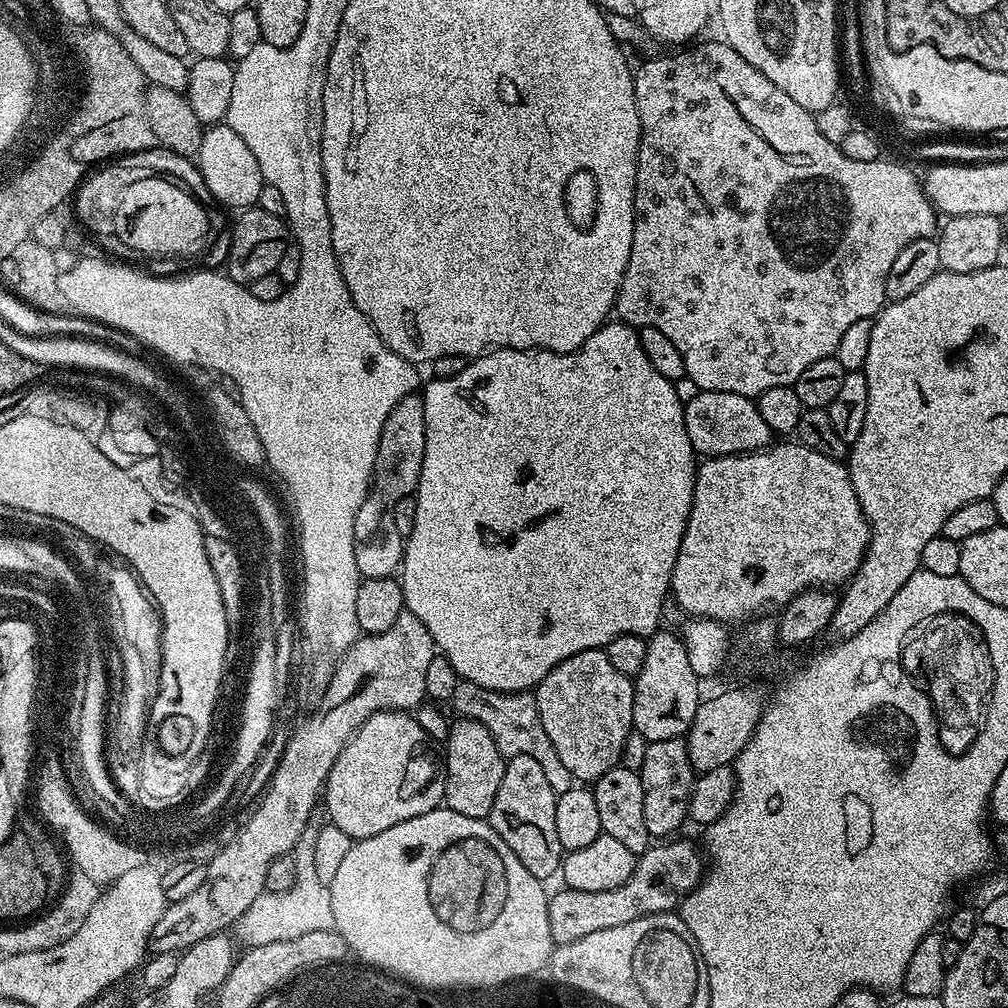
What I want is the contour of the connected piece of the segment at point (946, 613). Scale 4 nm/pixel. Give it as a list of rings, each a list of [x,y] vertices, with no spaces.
[[[936,608],[936,612],[928,612],[928,616],[923,616],[922,622],[915,624],[910,630],[906,630],[906,634],[896,632],[896,641],[896,668],[901,668],[902,674],[906,674],[906,678],[910,678],[912,688],[916,688],[916,692],[927,692],[928,701],[932,703],[932,711],[936,713],[937,724],[932,727],[932,732],[936,732],[936,748],[940,748],[940,752],[944,752],[944,756],[948,756],[948,760],[960,760],[962,754],[966,754],[966,750],[970,750],[970,746],[974,746],[978,734],[983,734],[984,728],[988,728],[986,717],[990,715],[990,706],[996,704],[994,689],[1000,685],[1000,668],[996,668],[996,656],[992,656],[992,644],[988,644],[988,632],[984,632],[984,624],[980,624],[980,620],[976,620],[976,616],[968,616],[968,612],[964,612],[964,608]]]

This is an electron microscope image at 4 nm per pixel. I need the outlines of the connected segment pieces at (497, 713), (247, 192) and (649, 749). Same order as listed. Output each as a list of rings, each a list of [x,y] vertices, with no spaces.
[[[461,680],[454,690],[454,698],[451,702],[461,717],[482,722],[482,726],[490,730],[490,738],[494,738],[498,750],[504,757],[534,758],[534,762],[538,762],[538,766],[542,766],[543,772],[546,773],[546,782],[550,782],[550,790],[559,794],[573,788],[574,781],[570,770],[562,766],[562,758],[558,758],[550,738],[546,738],[546,730],[542,730],[540,711],[536,705],[535,695],[531,691],[491,692],[482,686],[474,686],[474,682]]]
[[[227,122],[205,127],[202,134],[202,146],[198,146],[194,163],[202,174],[202,182],[206,182],[206,190],[214,194],[217,205],[235,210],[251,208],[256,204],[258,194],[264,185],[262,170],[258,170],[258,158],[250,151],[250,146],[242,142],[239,134],[234,134]]]
[[[653,740],[646,746],[646,759],[640,767],[642,782],[642,811],[646,813],[646,830],[649,837],[668,838],[689,819],[688,803],[698,773],[690,762],[687,743],[679,740]]]

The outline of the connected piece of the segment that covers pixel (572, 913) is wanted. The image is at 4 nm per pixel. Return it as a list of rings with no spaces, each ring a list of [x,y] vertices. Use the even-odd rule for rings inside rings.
[[[672,838],[667,842],[656,842],[649,846],[637,859],[630,878],[626,878],[626,882],[614,890],[595,892],[594,890],[574,890],[573,888],[561,887],[560,892],[553,891],[548,898],[548,914],[550,928],[556,933],[556,936],[560,940],[576,939],[576,936],[595,934],[598,930],[610,930],[610,926],[623,926],[625,922],[634,922],[634,918],[679,909],[683,900],[703,880],[706,871],[706,860],[699,847],[696,849],[688,840],[676,839],[680,838]]]

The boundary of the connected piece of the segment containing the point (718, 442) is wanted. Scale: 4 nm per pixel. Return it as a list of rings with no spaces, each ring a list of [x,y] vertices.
[[[701,392],[687,397],[684,405],[686,434],[690,434],[692,449],[701,457],[740,456],[743,452],[759,452],[773,443],[774,434],[766,426],[758,406],[751,396],[729,392]]]

